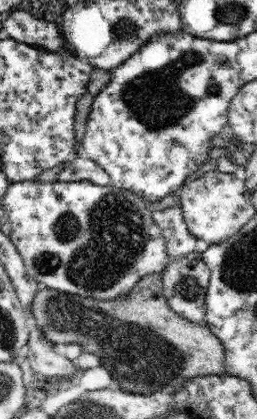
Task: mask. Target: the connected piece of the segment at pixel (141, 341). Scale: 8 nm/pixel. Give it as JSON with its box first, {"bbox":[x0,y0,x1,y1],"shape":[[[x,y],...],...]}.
{"bbox":[31,271,225,396],"shape":[[[160,271],[160,273],[148,273],[148,276],[142,277],[142,279],[140,279],[134,285],[134,287],[128,291],[128,293],[120,295],[119,297],[116,297],[112,300],[98,300],[92,297],[84,297],[78,294],[72,294],[70,292],[44,288],[36,292],[33,302],[31,303],[33,319],[35,319],[35,323],[37,323],[37,326],[41,329],[43,336],[52,344],[78,343],[82,345],[84,351],[96,354],[100,359],[102,359],[102,363],[104,363],[103,366],[108,369],[114,382],[117,383],[118,387],[120,387],[120,389],[124,390],[125,392],[150,396],[151,393],[158,393],[158,391],[161,391],[162,393],[174,395],[176,391],[178,391],[183,386],[183,384],[186,383],[186,381],[190,381],[190,379],[194,377],[222,376],[225,373],[224,344],[222,344],[220,339],[218,339],[218,337],[216,337],[216,335],[210,331],[208,326],[201,323],[197,324],[193,321],[188,321],[169,307],[167,304],[167,299],[163,294],[161,280],[162,276],[163,271]]]}

